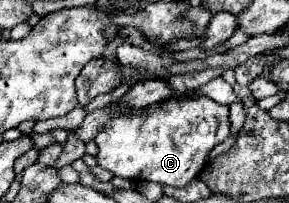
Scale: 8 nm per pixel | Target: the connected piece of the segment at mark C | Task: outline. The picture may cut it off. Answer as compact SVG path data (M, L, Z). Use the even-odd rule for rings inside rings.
M198 95L198 97L170 97L170 101L162 101L148 109L148 117L144 119L142 111L132 115L120 115L102 127L102 131L96 135L98 145L98 165L102 169L112 171L118 177L134 179L134 181L154 181L160 185L172 185L172 187L184 187L192 179L198 177L200 169L206 163L208 153L222 143L230 135L230 117L228 107L212 101L210 97Z

